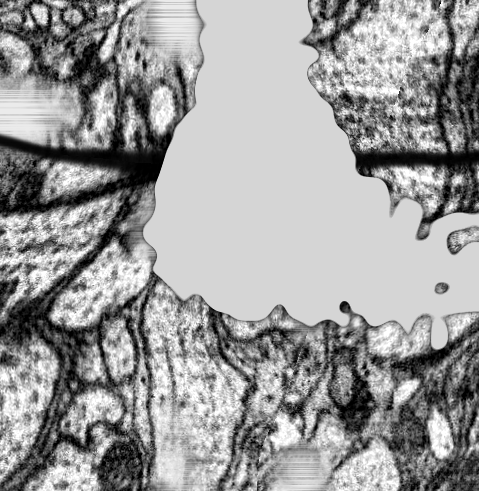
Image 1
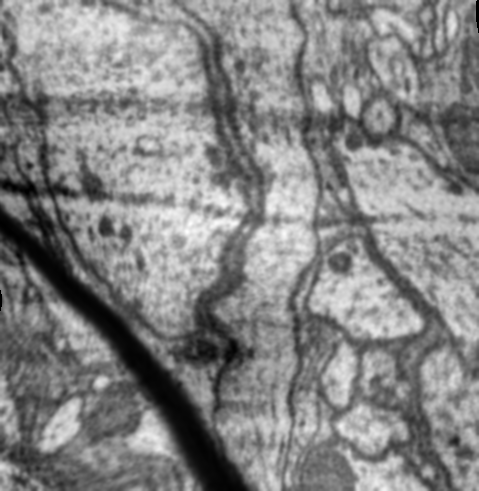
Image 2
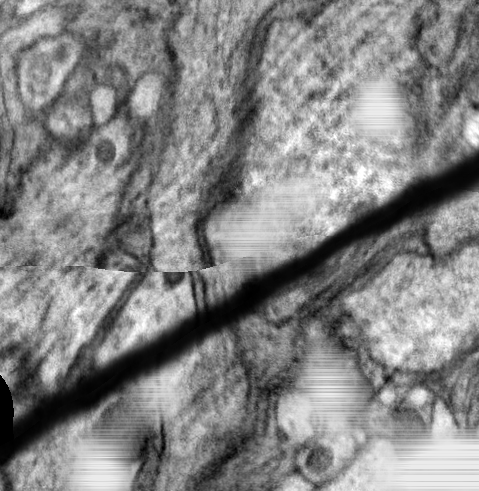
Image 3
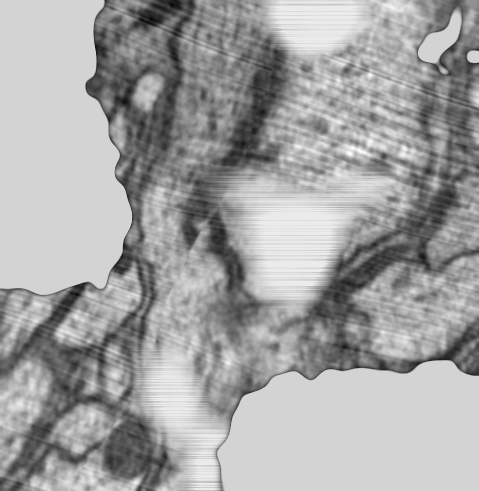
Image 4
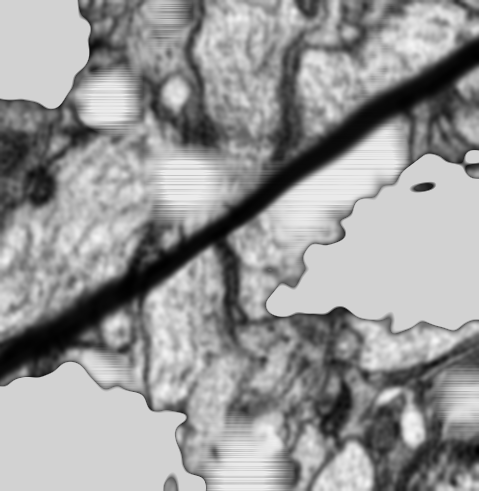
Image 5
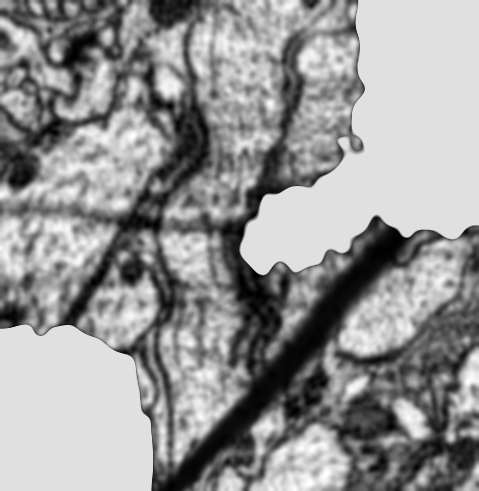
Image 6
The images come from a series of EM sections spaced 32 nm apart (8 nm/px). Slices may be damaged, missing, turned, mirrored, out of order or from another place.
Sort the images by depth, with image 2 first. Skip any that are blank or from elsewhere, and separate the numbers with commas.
2, 3, 4, 5, 1, 6

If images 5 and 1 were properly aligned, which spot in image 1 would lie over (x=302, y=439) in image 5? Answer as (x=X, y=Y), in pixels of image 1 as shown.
(x=320, y=428)

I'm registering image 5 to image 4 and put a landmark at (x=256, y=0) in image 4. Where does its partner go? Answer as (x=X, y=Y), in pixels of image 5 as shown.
(x=267, y=5)

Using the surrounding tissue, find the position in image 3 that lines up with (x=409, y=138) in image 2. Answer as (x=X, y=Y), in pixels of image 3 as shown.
(x=38, y=156)

